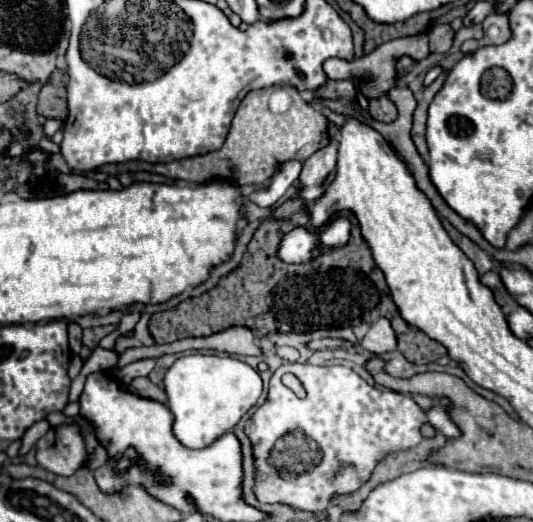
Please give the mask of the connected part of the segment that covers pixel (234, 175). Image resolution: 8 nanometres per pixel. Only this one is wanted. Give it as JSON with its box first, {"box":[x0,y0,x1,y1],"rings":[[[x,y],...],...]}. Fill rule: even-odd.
{"box":[149,87,329,185],"rings":[[[269,87],[269,89],[255,89],[245,95],[231,123],[229,137],[221,149],[211,151],[205,157],[183,159],[167,165],[149,165],[149,171],[171,179],[185,179],[195,183],[217,177],[239,185],[265,185],[273,175],[281,171],[285,161],[291,159],[305,161],[325,145],[329,145],[329,133],[327,133],[329,121],[321,111],[317,111],[313,105],[305,103],[297,95],[287,113],[273,113],[269,109],[271,93],[273,89]]]}

